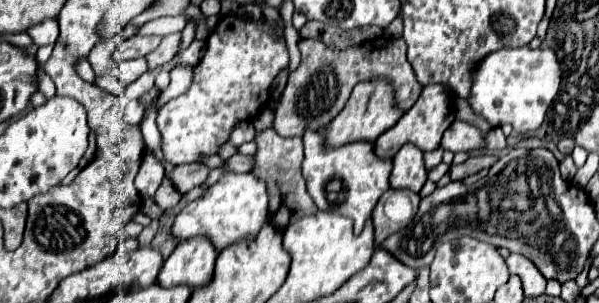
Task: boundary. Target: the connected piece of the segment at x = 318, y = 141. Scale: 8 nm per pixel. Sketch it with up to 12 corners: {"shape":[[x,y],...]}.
{"shape":[[304,133],[308,195],[358,235],[390,187],[368,141],[326,151]]}

